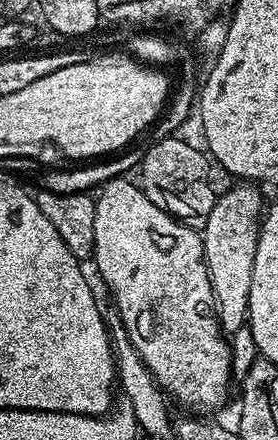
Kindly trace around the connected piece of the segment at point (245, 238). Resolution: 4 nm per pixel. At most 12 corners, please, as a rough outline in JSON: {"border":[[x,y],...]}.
{"border":[[260,193],[219,194],[202,236],[221,330],[248,320]]}

